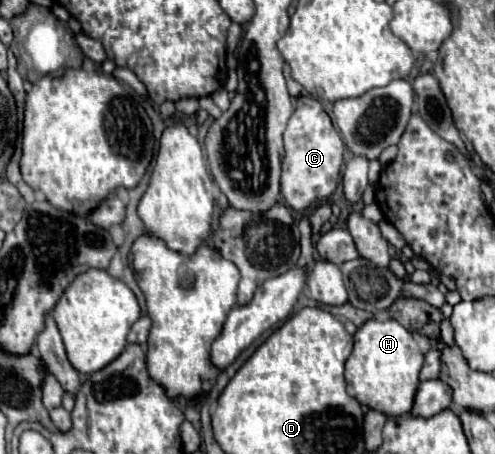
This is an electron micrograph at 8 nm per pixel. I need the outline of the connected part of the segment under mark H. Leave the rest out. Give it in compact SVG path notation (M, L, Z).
M368 319L354 333L354 349L346 361L348 393L362 405L382 411L384 415L402 415L412 409L422 367L422 351L414 335L396 319Z

